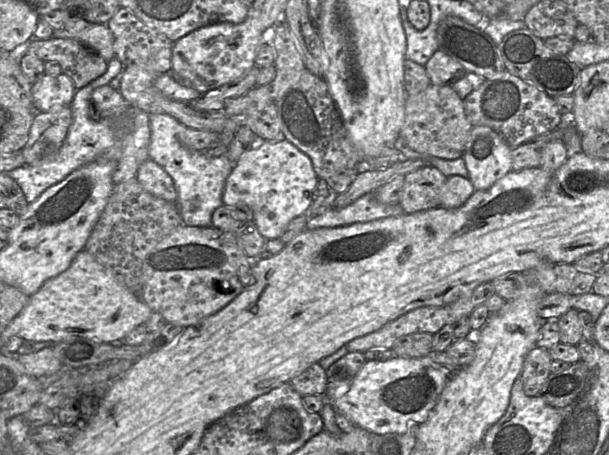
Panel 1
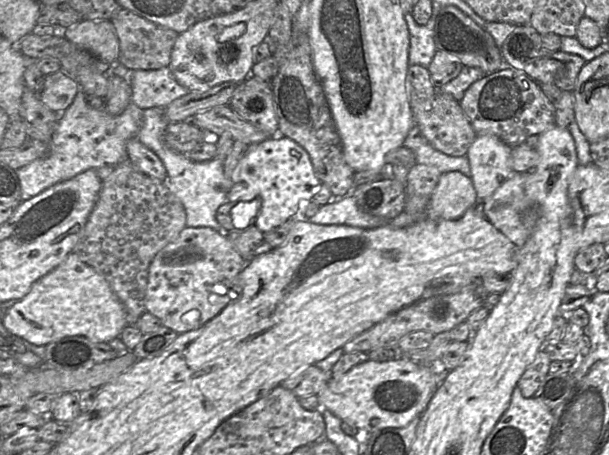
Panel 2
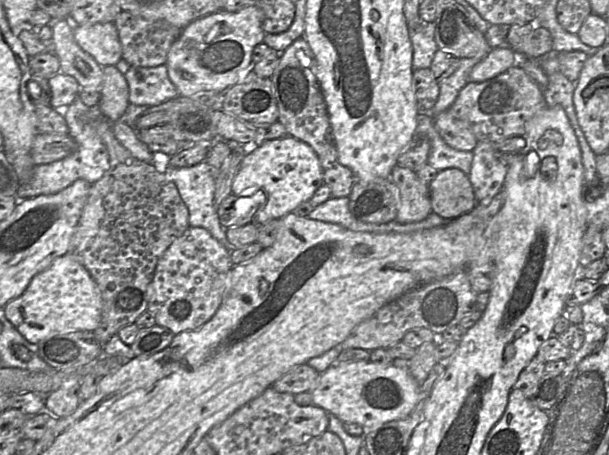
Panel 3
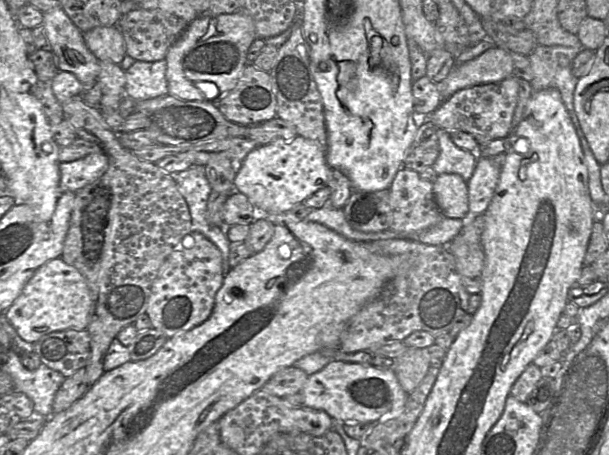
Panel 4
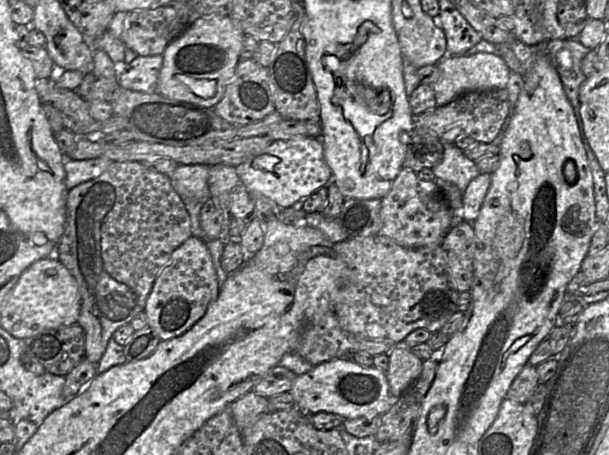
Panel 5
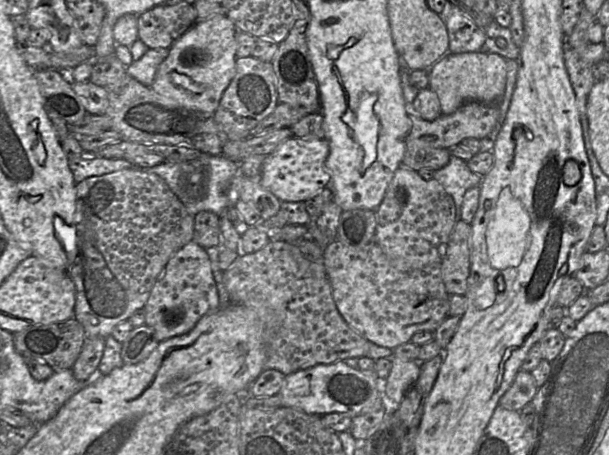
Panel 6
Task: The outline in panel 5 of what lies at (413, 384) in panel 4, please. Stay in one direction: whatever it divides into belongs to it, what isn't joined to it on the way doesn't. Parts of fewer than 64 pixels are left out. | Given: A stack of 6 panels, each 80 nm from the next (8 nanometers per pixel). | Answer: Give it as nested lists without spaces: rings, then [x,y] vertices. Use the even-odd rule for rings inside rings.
[[[393,346],[387,356],[389,367],[385,375],[390,393],[400,397],[420,376],[423,361],[403,346]]]

